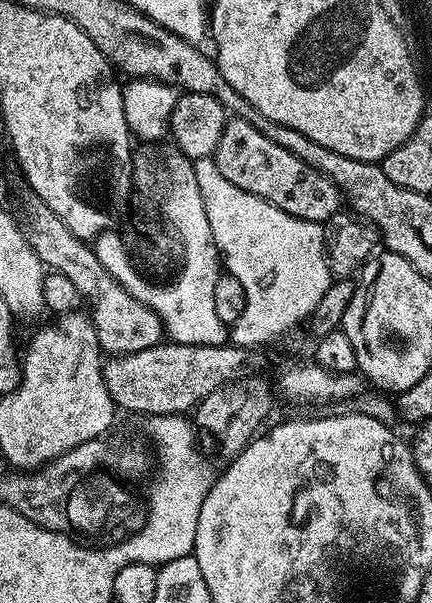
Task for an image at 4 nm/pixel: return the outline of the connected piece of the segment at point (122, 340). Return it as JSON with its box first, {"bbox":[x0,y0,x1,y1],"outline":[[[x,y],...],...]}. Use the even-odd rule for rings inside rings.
{"bbox":[60,247,164,355],"outline":[[[83,247],[73,249],[71,257],[61,266],[60,271],[68,275],[68,279],[78,281],[78,285],[86,285],[86,289],[98,289],[97,301],[93,302],[92,320],[94,330],[98,333],[98,344],[103,350],[108,349],[112,355],[125,355],[144,351],[159,344],[164,337],[164,328],[161,317],[149,309],[146,305],[138,302],[132,294],[129,294],[122,285],[110,285],[110,281],[102,281],[102,277],[94,277],[94,269],[86,269],[82,261],[95,261],[97,255],[93,248]],[[82,265],[82,269],[78,269]]]}

